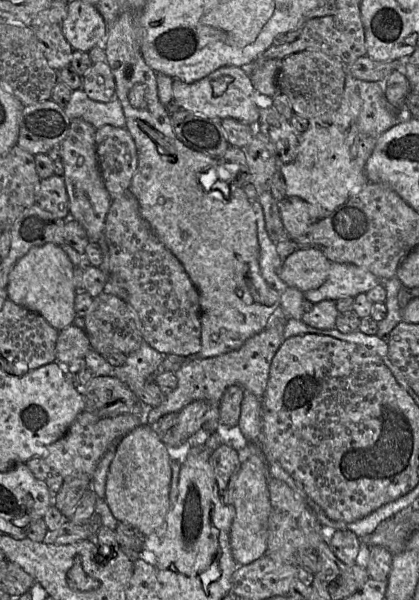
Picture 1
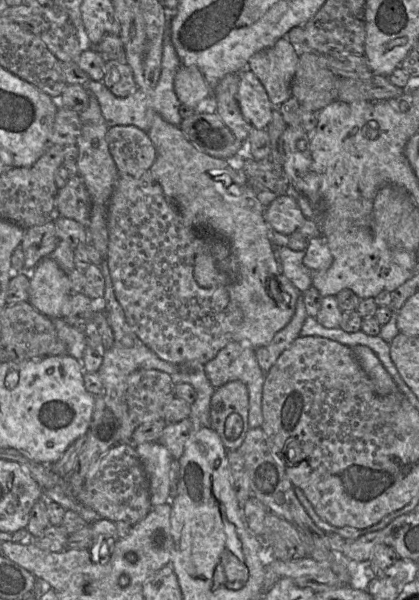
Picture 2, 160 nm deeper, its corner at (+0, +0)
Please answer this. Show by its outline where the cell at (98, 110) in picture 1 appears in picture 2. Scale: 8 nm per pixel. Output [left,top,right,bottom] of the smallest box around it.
[85,29,183,132]

